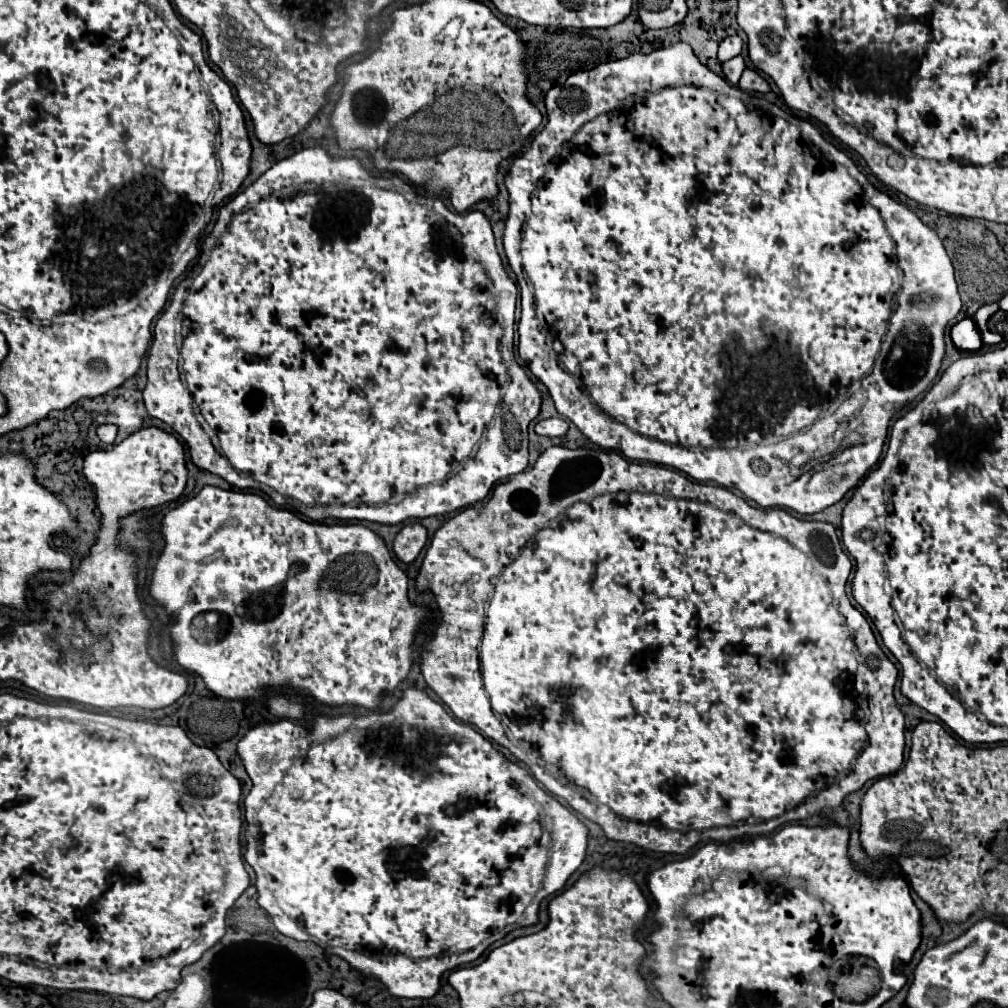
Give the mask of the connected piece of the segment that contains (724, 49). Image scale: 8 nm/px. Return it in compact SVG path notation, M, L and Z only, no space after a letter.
M727 36L721 44L719 44L719 62L725 62L737 54L741 54L743 48L743 40L739 36Z

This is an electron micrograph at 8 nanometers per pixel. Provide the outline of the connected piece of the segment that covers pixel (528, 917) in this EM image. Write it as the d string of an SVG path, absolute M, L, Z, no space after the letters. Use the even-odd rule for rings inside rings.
M405 690L399 704L387 714L377 712L367 716L339 718L319 716L309 728L303 724L295 724L293 720L259 724L241 738L237 752L243 758L249 778L253 780L253 788L245 798L245 818L249 822L245 832L245 860L257 872L257 902L273 918L275 928L281 934L297 940L315 942L328 954L343 956L353 968L361 970L365 976L379 978L393 996L399 996L399 992L407 992L407 998L431 998L439 990L439 976L445 970L479 958L479 954L483 954L489 944L501 940L509 930L533 924L537 918L539 902L545 896L561 890L567 878L581 866L585 858L587 828L577 820L577 816L565 806L561 806L551 794L541 790L527 770L519 768L517 764L511 764L499 750L493 748L493 744L485 736L481 736L471 726L451 718L439 702L431 700L421 690ZM449 746L455 746L455 756L449 756ZM295 920L301 920L307 932L303 932L303 928L295 924Z

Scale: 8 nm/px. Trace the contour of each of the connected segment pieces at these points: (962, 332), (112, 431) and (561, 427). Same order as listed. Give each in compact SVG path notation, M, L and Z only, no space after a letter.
M963 318L961 322L957 322L953 328L951 328L951 338L953 338L953 344L959 348L959 350L979 350L983 346L983 340L981 340L981 332L975 324L973 318Z
M101 424L97 428L97 436L103 444L113 444L117 438L117 426L115 424Z
M547 418L535 424L535 432L541 436L563 436L567 432L567 422L563 418Z

